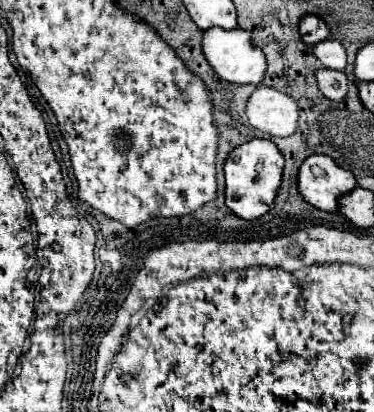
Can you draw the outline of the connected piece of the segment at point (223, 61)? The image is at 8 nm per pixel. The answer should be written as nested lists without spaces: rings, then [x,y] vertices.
[[[244,28],[206,30],[204,38],[202,38],[202,50],[204,50],[208,64],[214,68],[214,72],[222,80],[236,82],[236,84],[262,84],[264,74],[266,74],[266,56],[258,46],[252,44],[252,36],[248,30],[244,30]]]

